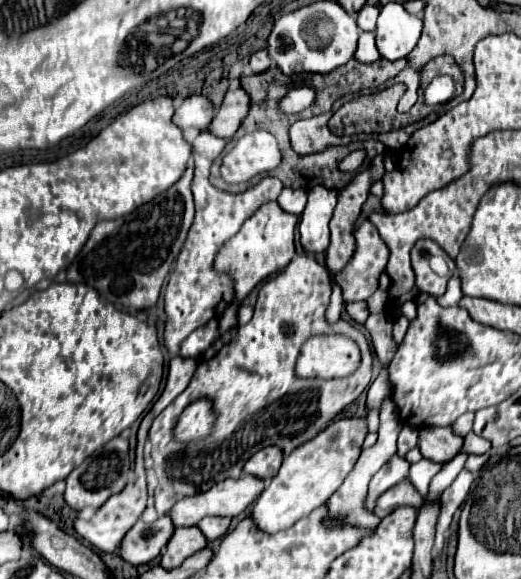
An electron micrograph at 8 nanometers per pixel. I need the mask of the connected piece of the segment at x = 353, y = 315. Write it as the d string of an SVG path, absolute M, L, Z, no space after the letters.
M360 301L360 303L348 303L348 305L346 305L346 313L348 313L348 317L350 317L352 321L356 321L356 323L364 323L366 317L370 315L364 301Z

